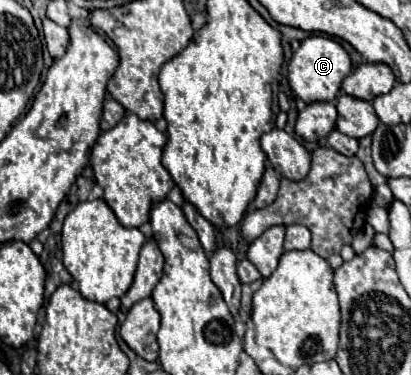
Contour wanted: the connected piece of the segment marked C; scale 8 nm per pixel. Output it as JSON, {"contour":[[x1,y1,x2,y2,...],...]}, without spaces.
{"contour":[[309,37,293,53,287,69,289,69,289,73,287,73,289,85,301,101,305,101,305,103,333,101,341,91,343,79,351,73,351,59,349,59,347,51,335,39]]}

